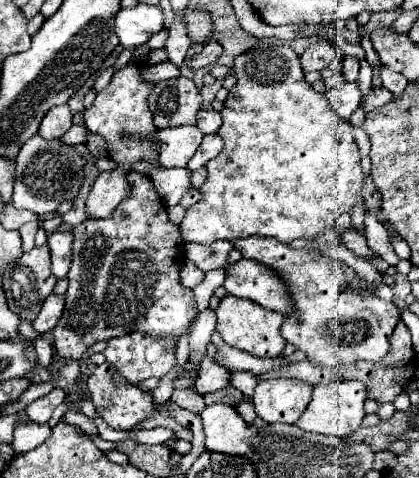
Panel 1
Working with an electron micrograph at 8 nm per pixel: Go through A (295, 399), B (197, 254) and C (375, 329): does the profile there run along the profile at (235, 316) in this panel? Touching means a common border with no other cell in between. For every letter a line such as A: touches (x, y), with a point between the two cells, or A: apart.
A: apart
B: apart
C: touches (280, 331)

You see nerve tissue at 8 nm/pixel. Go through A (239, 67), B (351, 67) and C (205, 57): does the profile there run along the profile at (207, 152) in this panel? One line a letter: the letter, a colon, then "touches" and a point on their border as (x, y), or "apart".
A: touches (219, 152)
B: apart
C: apart

